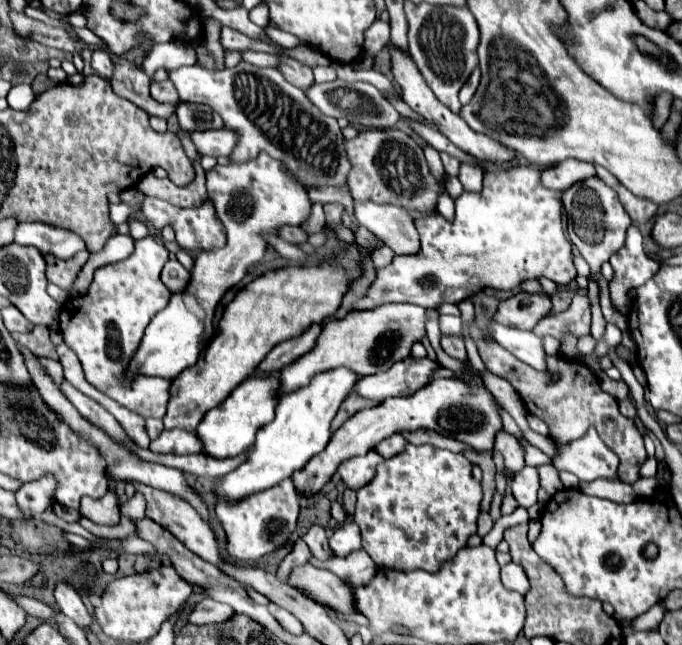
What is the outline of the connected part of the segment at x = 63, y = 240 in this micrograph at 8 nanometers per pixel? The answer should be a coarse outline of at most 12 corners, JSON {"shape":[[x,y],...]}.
{"shape":[[20,223],[14,241],[58,259],[86,251],[82,237],[48,223]]}

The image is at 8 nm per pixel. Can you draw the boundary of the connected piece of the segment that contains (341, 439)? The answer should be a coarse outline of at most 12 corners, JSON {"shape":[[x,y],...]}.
{"shape":[[454,377],[356,413],[294,487],[318,493],[342,461],[394,433],[430,429],[492,449],[486,387]]}

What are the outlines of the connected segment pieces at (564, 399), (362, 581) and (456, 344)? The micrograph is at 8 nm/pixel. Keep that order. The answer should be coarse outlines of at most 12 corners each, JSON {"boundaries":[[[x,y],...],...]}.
{"boundaries":[[[468,327],[486,367],[506,377],[530,415],[566,443],[596,427],[638,481],[640,431],[578,359],[538,371]],[[366,551],[320,563],[352,587],[366,587],[376,577],[376,563]],[[442,337],[442,349],[460,361],[468,361],[460,337]]]}

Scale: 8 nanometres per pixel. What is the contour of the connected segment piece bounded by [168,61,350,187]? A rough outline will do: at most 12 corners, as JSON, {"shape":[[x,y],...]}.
{"shape":[[278,69],[168,71],[182,101],[308,187],[348,175],[344,137]]}

